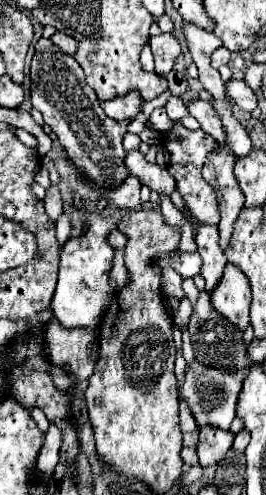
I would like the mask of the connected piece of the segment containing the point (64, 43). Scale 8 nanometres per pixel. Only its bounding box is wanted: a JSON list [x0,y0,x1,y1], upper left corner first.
[50,32,76,54]

